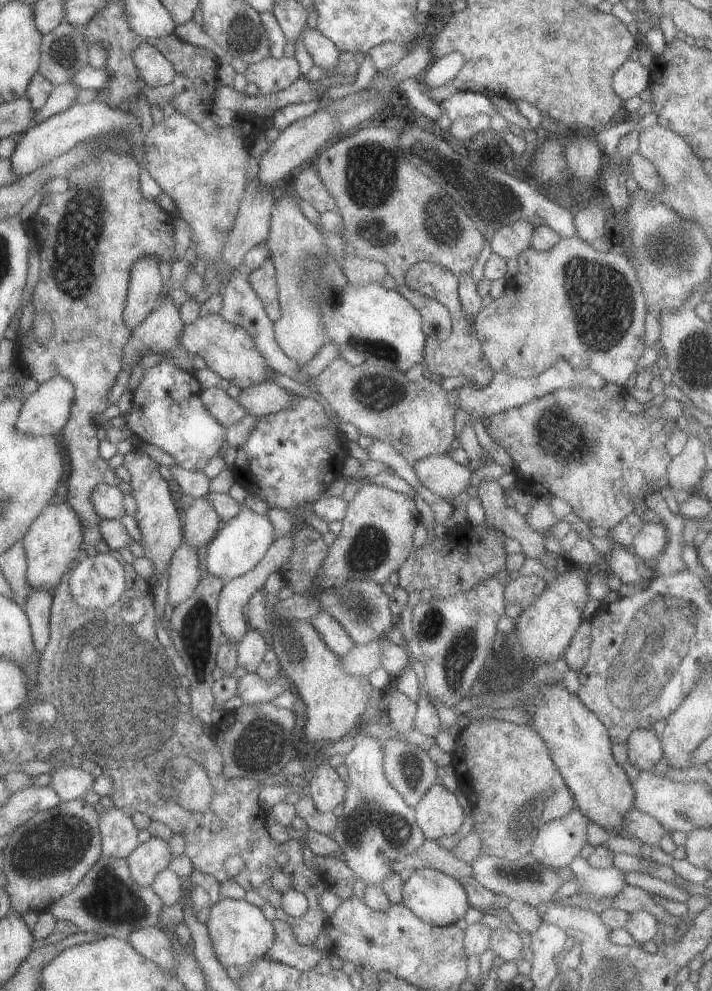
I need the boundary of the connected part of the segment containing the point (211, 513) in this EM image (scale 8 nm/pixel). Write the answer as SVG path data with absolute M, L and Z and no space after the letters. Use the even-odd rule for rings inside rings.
M204 496L196 498L183 509L182 542L195 550L206 546L220 525L220 518Z

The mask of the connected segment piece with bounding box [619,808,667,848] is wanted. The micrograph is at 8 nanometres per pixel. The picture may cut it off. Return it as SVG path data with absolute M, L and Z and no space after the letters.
M633 808L624 814L622 830L619 832L621 836L639 839L644 848L657 845L665 833L666 830L654 818Z

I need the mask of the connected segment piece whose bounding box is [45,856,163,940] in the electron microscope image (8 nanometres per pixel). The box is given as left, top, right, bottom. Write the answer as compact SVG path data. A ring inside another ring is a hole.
M100 856L75 888L52 902L45 911L56 920L71 922L79 931L126 940L128 934L141 927L161 928L158 916L162 905L150 887L137 886L131 880L125 859Z

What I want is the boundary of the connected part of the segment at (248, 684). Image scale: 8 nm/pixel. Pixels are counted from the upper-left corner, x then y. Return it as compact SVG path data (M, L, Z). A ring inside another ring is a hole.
M278 671L272 679L264 679L256 673L246 673L238 679L236 694L246 705L269 703L277 694L285 689L291 689L289 680Z

